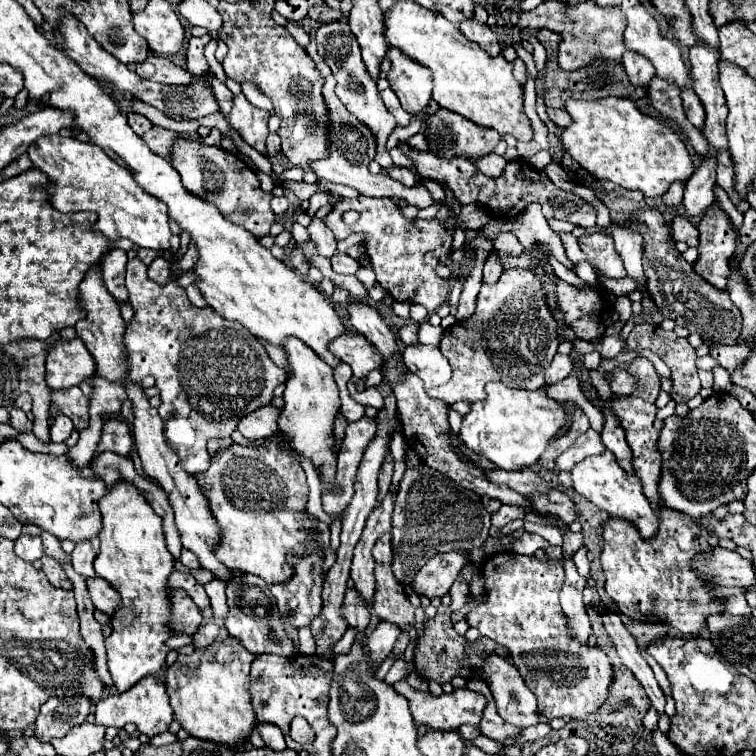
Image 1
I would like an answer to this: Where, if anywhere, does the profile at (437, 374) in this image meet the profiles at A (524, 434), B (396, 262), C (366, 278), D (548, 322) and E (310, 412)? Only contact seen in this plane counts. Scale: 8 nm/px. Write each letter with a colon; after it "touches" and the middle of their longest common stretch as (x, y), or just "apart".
A: apart
B: apart
C: apart
D: touches (449, 365)
E: apart

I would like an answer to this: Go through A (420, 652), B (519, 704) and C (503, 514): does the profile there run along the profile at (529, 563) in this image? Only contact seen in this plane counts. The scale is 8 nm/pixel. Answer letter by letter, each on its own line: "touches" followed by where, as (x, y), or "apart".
A: touches (497, 643)
B: touches (525, 684)
C: apart

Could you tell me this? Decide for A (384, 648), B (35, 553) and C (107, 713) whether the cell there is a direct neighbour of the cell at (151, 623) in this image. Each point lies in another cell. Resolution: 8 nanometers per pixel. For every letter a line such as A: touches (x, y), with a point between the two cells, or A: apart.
A: apart
B: apart
C: touches (133, 685)

